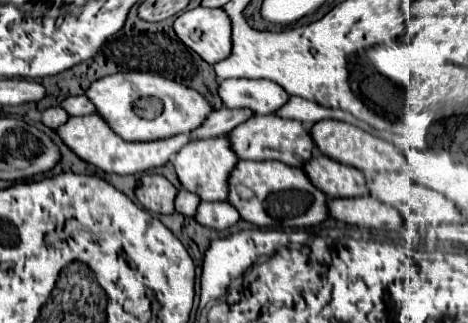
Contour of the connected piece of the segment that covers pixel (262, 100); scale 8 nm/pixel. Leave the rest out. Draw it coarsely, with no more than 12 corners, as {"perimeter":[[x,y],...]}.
{"perimeter":[[225,79],[225,107],[275,113],[289,99],[267,79]]}

